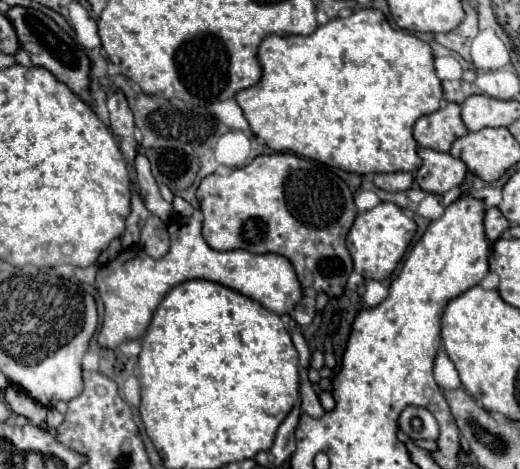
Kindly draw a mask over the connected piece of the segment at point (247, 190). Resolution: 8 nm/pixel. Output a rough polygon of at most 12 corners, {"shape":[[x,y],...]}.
{"shape":[[284,152],[196,190],[210,248],[282,254],[304,288],[352,272],[348,184]]}

